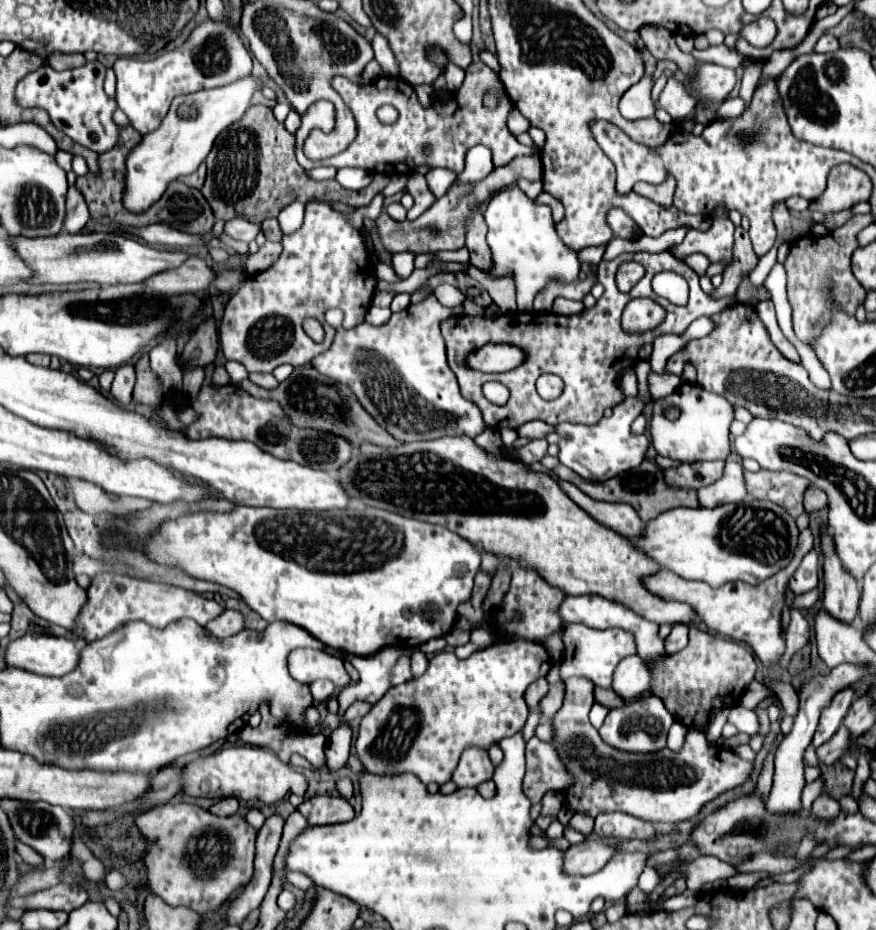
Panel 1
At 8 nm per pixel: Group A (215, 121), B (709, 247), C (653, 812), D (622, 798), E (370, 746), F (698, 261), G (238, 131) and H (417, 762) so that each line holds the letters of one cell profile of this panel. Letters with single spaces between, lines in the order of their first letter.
A
B
C D
E H
F
G

